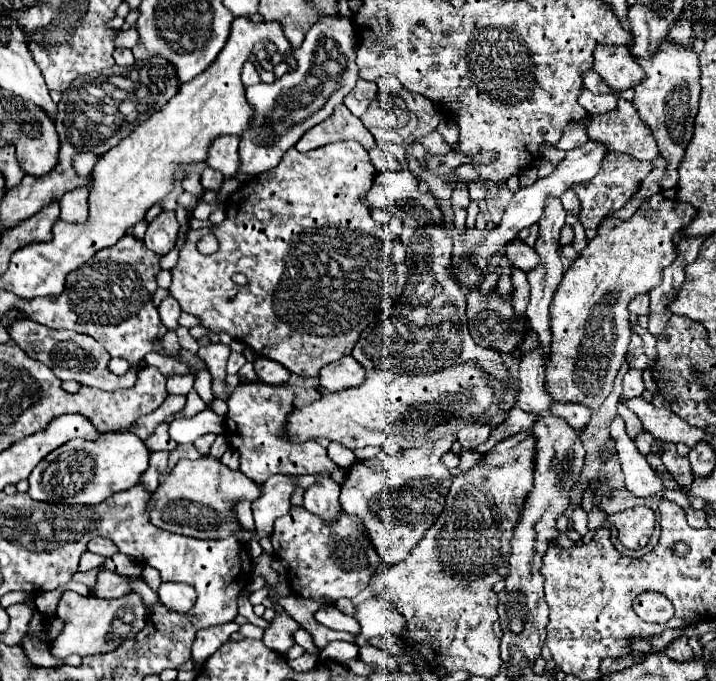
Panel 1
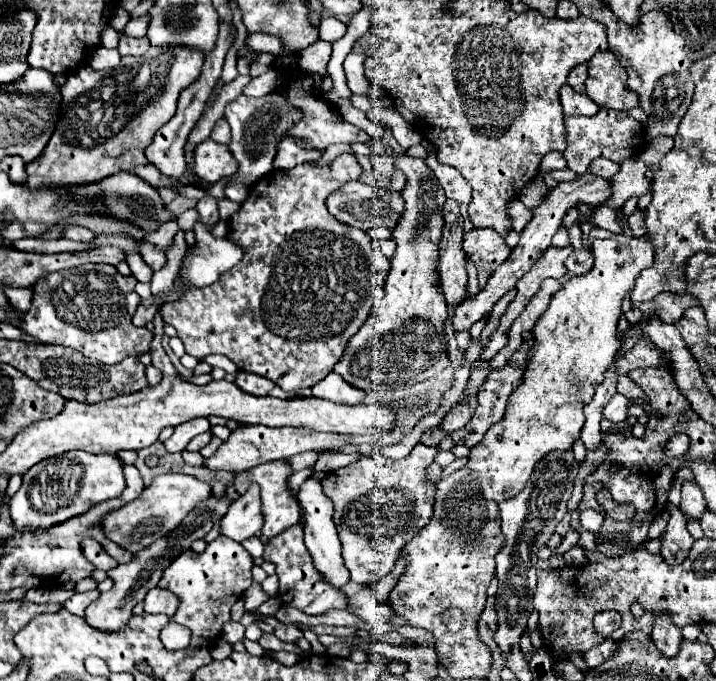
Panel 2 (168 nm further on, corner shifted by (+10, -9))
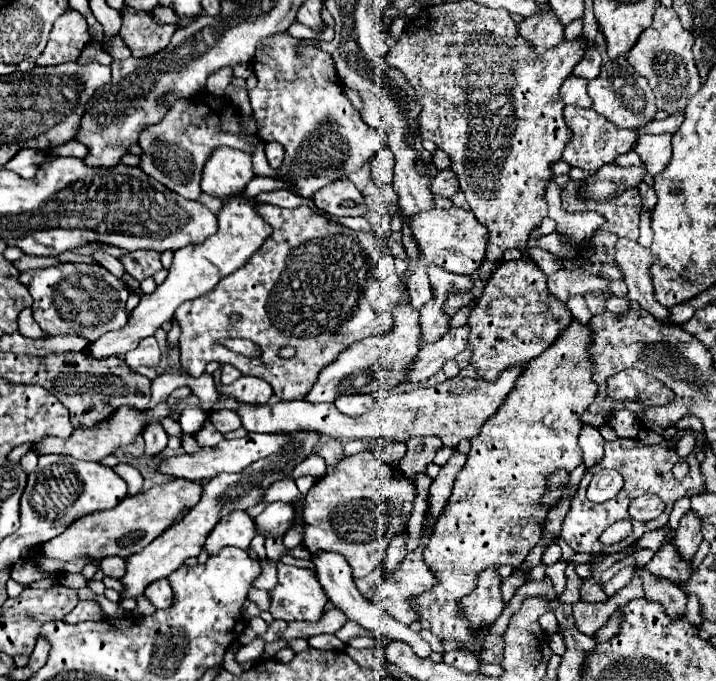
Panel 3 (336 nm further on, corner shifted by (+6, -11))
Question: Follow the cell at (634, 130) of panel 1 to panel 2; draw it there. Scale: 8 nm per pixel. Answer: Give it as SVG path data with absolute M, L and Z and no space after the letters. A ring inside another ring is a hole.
M601 108L595 116L565 116L565 128L567 148L563 156L567 160L567 168L571 168L577 174L585 174L591 162L599 156L605 156L613 162L621 162L629 156L635 156L637 148L633 146L633 138L643 132L641 122L633 120L627 112L617 112L609 108Z

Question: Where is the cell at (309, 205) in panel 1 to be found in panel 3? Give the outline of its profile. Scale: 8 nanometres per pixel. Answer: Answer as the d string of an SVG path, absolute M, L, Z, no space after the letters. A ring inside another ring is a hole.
M259 204L257 212L273 228L273 234L265 244L249 258L249 264L221 280L213 292L197 298L195 302L185 302L175 310L175 320L181 326L179 350L181 366L191 376L201 376L207 362L229 362L237 366L245 376L257 376L273 386L273 392L281 400L299 400L307 396L309 388L317 382L319 372L329 366L343 350L353 342L367 336L385 336L393 326L391 310L395 304L405 300L401 278L393 266L393 256L385 246L385 240L375 234L355 232L339 224L331 224L323 216L311 212L308 206L288 209ZM239 314L239 320L231 316ZM223 338L245 338L261 348L257 358L247 358L233 350L227 350L221 342ZM327 344L339 344L339 350L325 350ZM291 346L295 348L293 358L281 358L279 350Z

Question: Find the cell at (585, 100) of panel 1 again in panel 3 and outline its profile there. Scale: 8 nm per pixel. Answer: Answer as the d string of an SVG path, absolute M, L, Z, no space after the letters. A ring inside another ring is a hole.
M569 76L563 86L561 86L561 98L565 104L573 104L573 106L581 106L581 108L591 108L591 100L587 94L587 82L577 78L577 76Z

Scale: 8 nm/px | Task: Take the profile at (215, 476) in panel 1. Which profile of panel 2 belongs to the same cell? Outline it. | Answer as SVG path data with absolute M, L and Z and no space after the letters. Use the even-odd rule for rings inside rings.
M163 474L153 478L151 486L147 486L137 500L121 506L119 510L111 510L111 514L105 514L101 518L101 528L105 536L117 546L129 552L139 552L153 540L167 536L171 530L175 530L181 524L181 520L189 514L189 510L195 508L199 502L207 500L209 496L211 486L207 482L201 482L187 474Z

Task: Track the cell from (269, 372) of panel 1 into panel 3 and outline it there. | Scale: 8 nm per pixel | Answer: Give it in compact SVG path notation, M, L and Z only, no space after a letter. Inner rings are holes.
M241 376L231 386L221 386L217 380L217 390L231 394L239 402L247 402L247 404L265 404L273 396L273 388L269 388L265 380L253 376Z

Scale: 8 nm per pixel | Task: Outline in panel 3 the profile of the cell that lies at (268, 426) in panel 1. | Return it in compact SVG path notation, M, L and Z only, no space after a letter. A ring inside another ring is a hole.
M272 502L265 508L263 514L255 518L257 530L261 536L285 536L293 528L295 508L289 503Z

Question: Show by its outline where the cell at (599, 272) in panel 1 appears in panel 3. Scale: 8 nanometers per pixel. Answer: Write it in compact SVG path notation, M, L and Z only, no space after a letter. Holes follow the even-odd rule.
M573 318L571 324L561 332L561 336L541 356L533 358L525 366L525 372L521 372L521 380L517 380L517 388L513 388L513 392L509 394L509 400L501 404L497 416L493 416L493 420L487 420L481 426L481 432L471 440L467 462L457 474L453 492L435 522L429 544L423 550L423 560L425 564L429 564L429 568L433 568L437 584L429 588L429 592L415 596L411 604L419 620L429 622L429 628L437 638L457 640L457 650L469 652L469 648L465 648L465 642L473 640L473 632L469 632L469 624L465 624L465 616L461 616L461 608L457 608L457 604L463 596L473 592L473 588L477 586L477 576L483 568L519 568L523 564L529 550L541 538L547 508L539 504L539 498L545 492L549 474L559 468L571 472L575 466L581 464L581 448L577 444L579 432L583 428L581 414L597 396L597 384L593 384L593 358L589 358L591 340L593 328Z

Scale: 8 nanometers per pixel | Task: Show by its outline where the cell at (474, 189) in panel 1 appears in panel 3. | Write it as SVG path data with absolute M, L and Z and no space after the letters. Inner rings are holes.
M451 168L441 170L431 182L431 192L437 196L443 196L443 198L453 198L459 192L457 174Z

